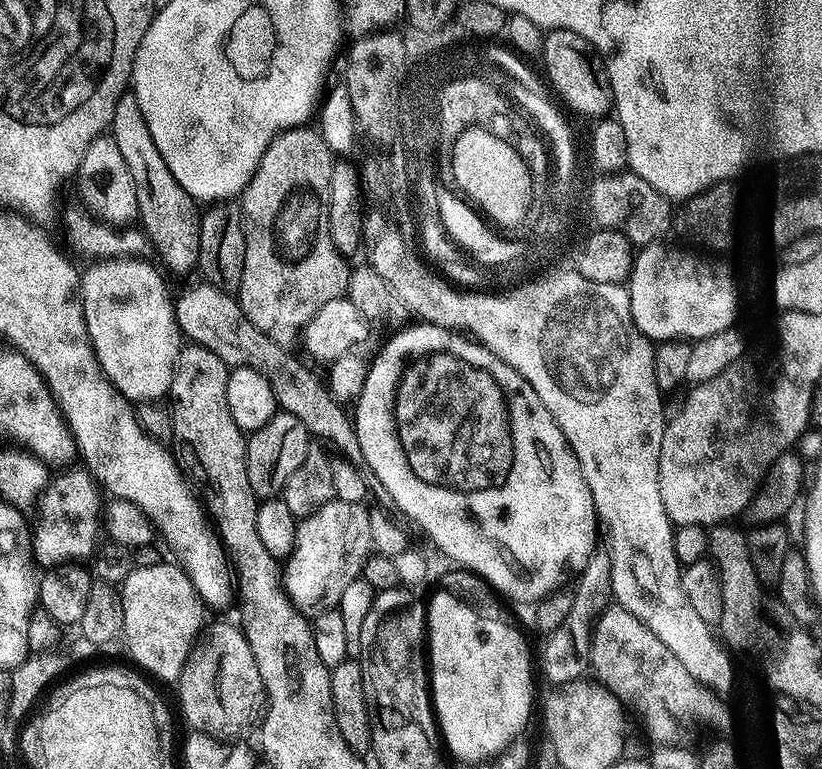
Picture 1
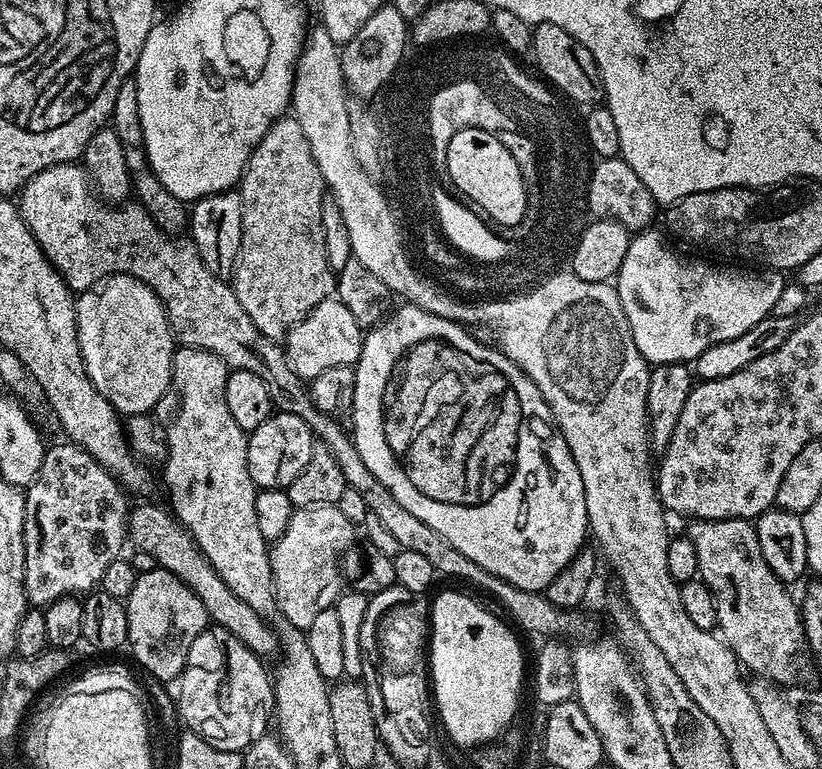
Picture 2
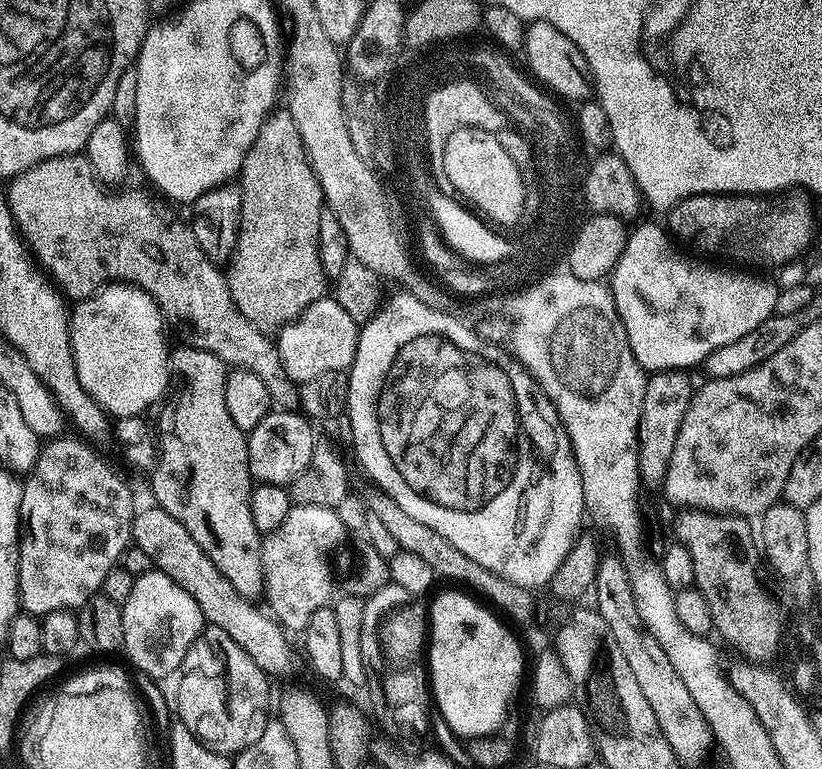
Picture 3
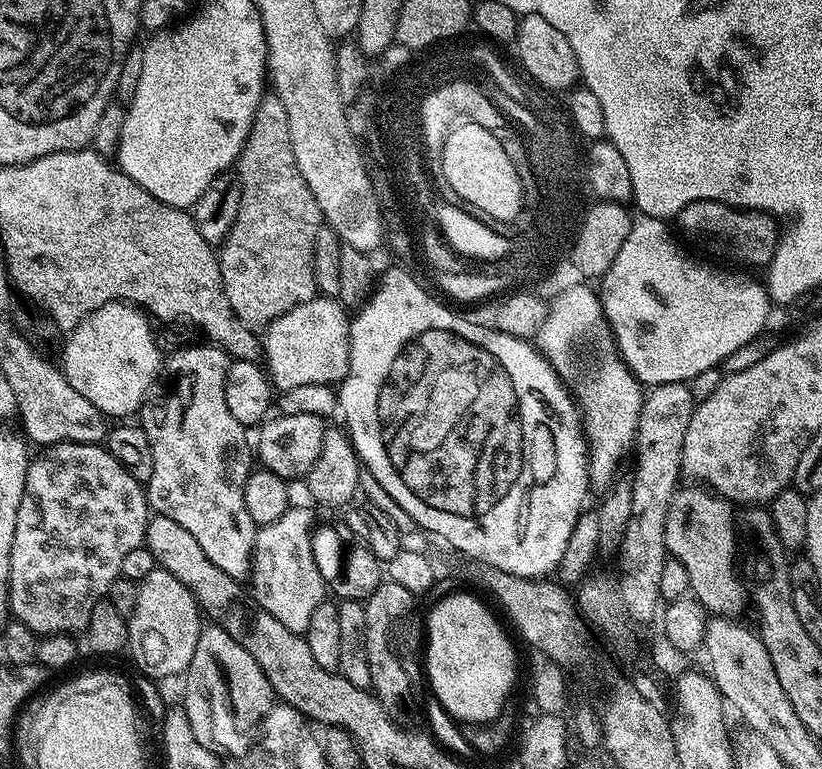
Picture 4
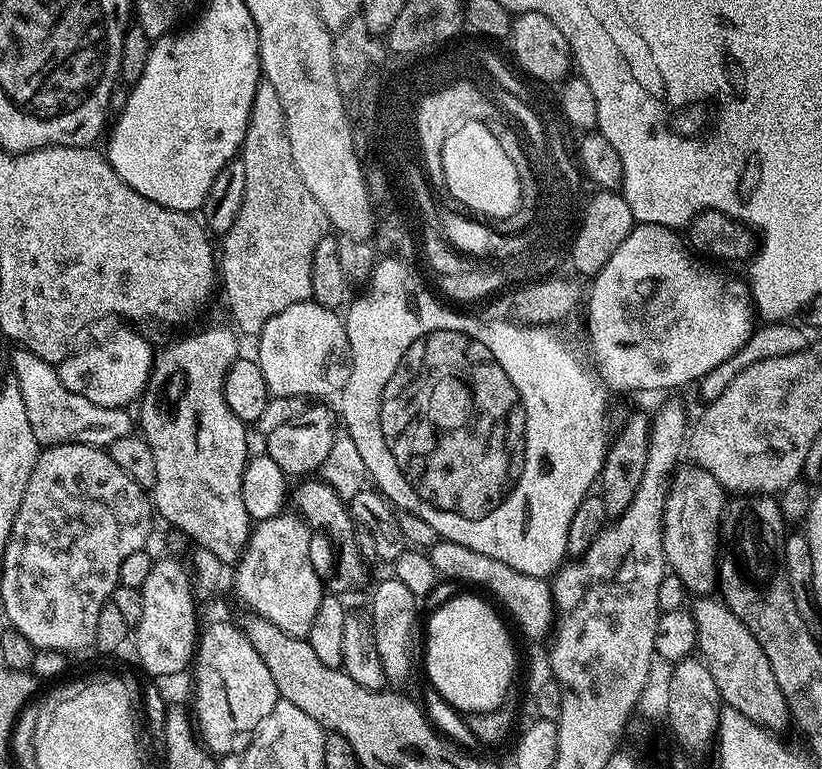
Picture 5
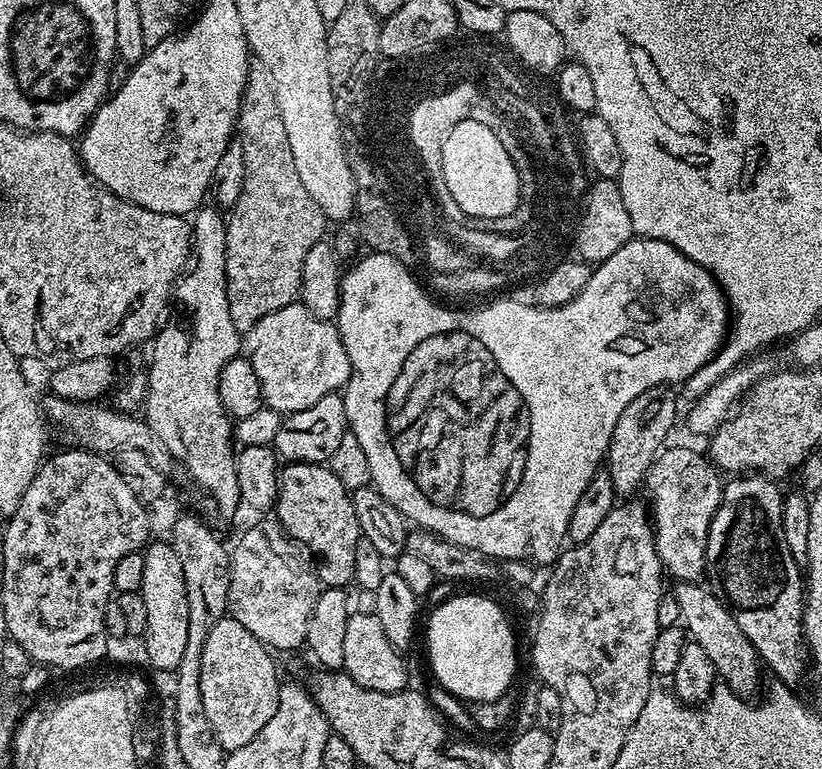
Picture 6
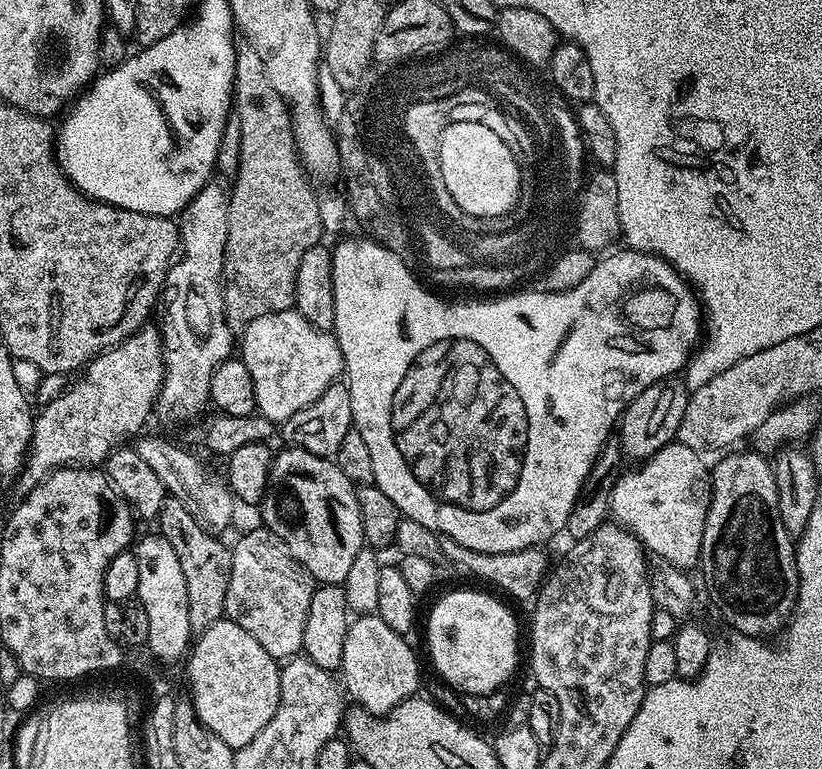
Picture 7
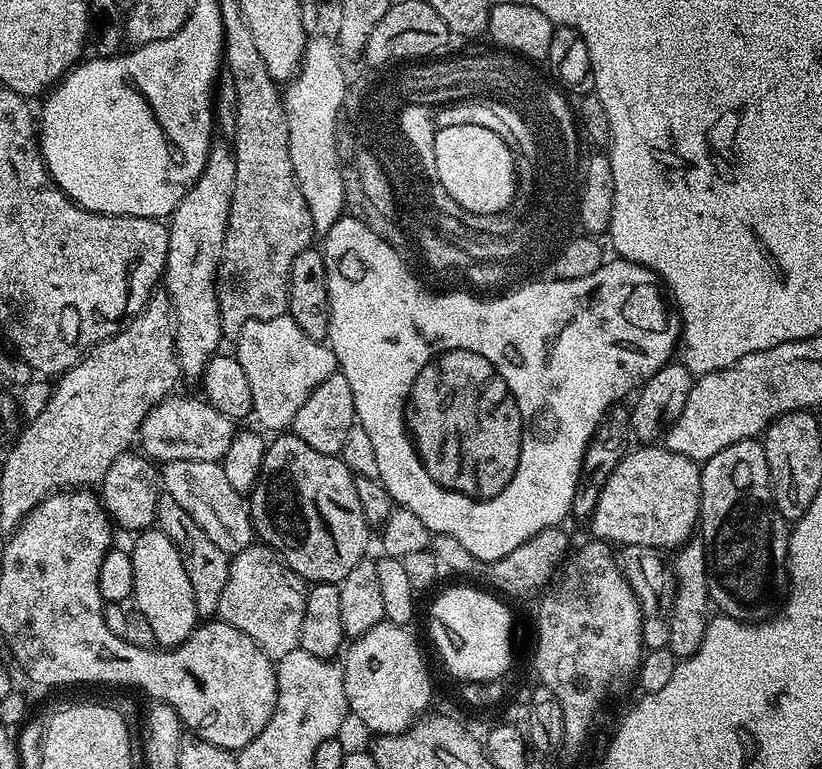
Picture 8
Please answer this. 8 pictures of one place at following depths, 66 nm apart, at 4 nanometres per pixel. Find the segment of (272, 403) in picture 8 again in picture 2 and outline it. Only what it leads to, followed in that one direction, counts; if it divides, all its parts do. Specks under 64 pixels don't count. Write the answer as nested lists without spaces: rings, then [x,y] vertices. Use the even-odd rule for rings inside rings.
[[[337,298],[322,301],[304,320],[300,320],[288,331],[286,355],[288,364],[301,380],[311,382],[316,376],[334,366],[355,365],[364,345],[362,328],[350,314],[350,310]]]

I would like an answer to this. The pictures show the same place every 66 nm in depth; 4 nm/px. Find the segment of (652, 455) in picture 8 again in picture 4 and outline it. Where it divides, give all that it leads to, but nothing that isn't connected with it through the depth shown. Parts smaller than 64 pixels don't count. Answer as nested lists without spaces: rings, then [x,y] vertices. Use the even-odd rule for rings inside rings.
[[[699,483],[686,484],[677,487],[668,507],[667,555],[686,568],[691,595],[709,614],[740,618],[744,607],[749,607],[750,597],[743,579],[738,575],[738,537],[733,505]]]

